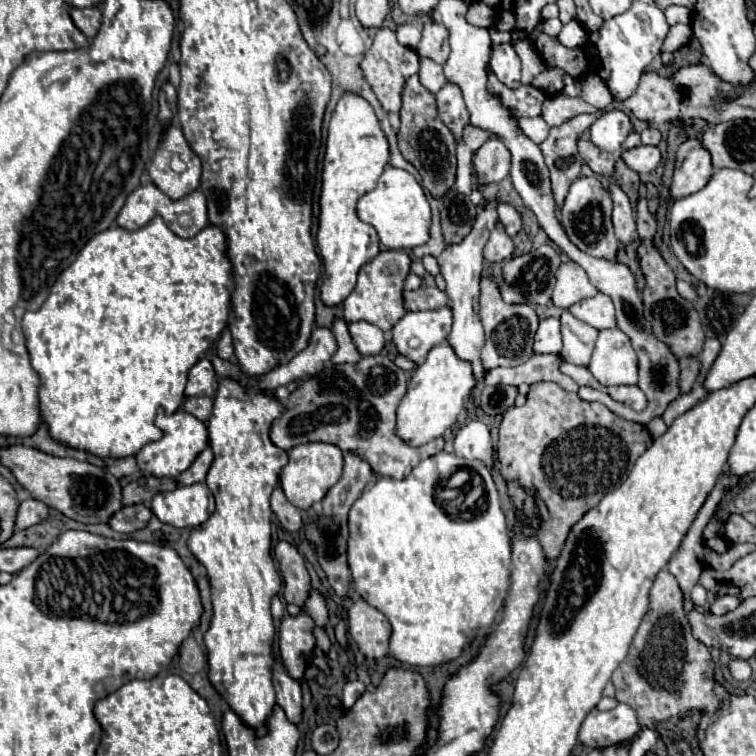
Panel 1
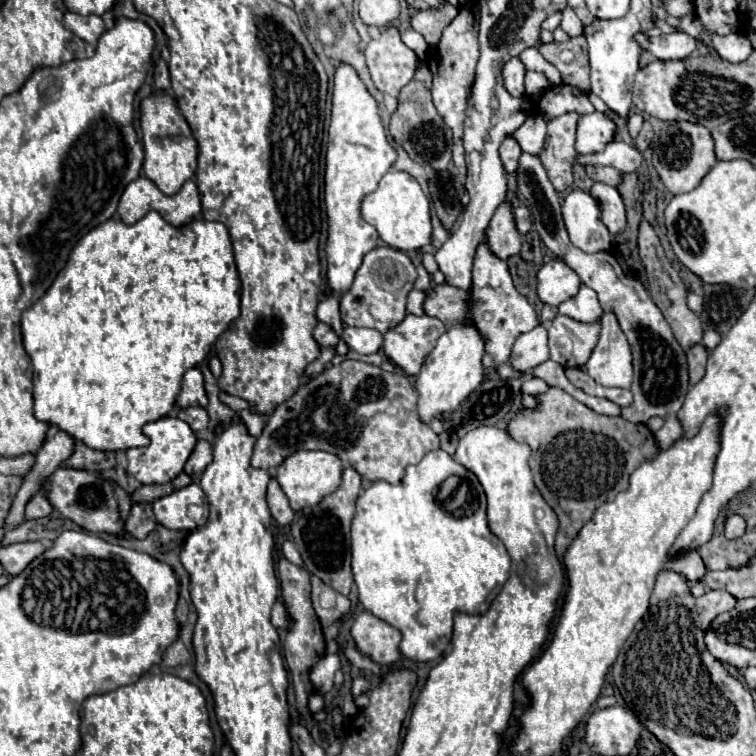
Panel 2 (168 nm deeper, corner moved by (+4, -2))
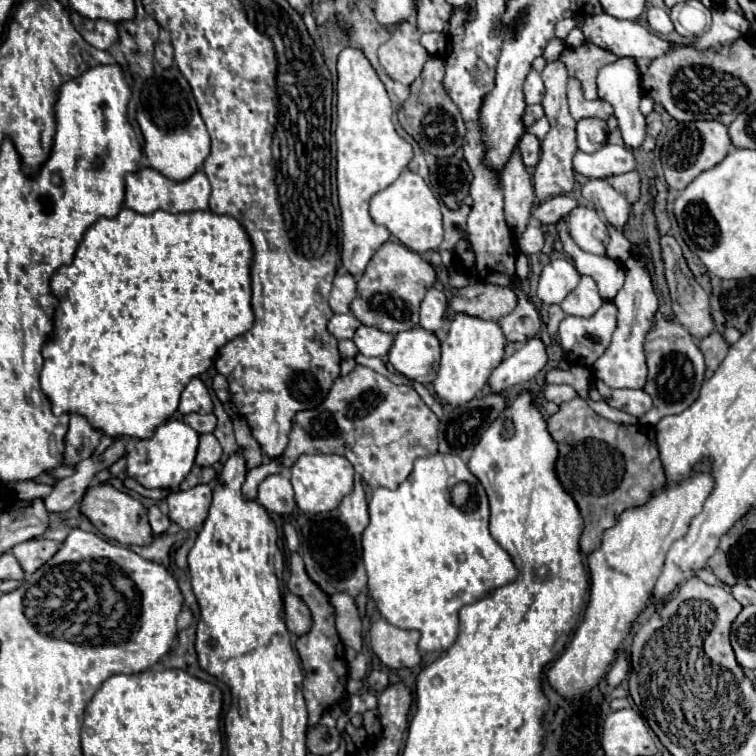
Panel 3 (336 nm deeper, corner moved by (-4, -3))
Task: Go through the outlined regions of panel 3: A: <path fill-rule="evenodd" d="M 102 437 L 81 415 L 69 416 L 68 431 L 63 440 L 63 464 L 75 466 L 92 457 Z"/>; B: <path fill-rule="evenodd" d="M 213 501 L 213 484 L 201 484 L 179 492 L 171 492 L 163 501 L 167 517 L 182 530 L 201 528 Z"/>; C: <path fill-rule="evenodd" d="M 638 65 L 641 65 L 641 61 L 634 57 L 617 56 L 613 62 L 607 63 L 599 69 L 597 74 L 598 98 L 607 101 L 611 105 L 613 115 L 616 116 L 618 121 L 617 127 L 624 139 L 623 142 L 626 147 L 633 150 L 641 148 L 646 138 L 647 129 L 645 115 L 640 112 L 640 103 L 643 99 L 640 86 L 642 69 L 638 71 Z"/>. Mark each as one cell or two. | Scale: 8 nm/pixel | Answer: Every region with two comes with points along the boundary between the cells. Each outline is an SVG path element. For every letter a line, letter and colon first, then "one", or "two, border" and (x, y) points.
A: one
B: one
C: one

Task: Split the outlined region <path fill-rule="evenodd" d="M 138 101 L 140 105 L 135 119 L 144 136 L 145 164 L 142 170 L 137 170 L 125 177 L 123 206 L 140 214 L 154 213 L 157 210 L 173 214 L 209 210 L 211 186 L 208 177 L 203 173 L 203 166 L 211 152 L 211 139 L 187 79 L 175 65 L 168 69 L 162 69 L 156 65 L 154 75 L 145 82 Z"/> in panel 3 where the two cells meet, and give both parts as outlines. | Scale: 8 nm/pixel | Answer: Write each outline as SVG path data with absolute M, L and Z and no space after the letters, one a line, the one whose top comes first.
M156 65L154 75L145 82L138 101L140 105L135 119L137 119L144 136L143 156L145 165L164 174L164 177L174 182L185 181L188 177L192 177L196 171L203 170L204 161L211 152L211 139L198 111L190 85L178 67L173 65L168 69L162 69Z
M144 164L142 170L130 173L125 177L125 200L123 206L140 214L154 213L163 210L167 213L191 213L192 211L209 210L211 186L203 170L196 171L185 181L170 181L164 174Z

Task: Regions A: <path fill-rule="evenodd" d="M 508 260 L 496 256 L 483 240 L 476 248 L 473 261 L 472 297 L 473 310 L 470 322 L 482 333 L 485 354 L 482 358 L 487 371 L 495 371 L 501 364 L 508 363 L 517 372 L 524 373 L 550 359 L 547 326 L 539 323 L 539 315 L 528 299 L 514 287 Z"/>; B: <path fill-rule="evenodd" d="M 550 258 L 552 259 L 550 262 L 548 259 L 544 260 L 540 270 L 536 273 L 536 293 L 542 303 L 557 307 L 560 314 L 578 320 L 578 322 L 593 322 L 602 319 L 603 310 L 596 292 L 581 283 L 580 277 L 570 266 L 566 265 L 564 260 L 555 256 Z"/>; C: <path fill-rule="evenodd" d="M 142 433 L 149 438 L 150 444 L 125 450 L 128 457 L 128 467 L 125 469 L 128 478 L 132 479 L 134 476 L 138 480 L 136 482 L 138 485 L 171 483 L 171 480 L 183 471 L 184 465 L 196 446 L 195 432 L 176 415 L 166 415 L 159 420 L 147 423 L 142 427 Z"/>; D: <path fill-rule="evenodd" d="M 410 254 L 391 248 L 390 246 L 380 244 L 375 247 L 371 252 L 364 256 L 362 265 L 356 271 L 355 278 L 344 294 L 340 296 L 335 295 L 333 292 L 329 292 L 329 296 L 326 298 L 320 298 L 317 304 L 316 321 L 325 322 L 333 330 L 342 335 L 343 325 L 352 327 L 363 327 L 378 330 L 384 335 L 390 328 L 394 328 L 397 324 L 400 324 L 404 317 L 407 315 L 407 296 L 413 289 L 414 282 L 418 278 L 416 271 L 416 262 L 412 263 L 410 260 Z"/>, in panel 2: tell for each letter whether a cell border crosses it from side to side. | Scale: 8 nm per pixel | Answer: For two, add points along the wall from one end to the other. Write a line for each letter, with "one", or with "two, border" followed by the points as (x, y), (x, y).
A: two, border (539, 323), (529, 331), (524, 332), (512, 344), (507, 362)
B: two, border (581, 283), (576, 292), (562, 301), (557, 307)
C: one
D: two, border (339, 296), (338, 308), (343, 324)

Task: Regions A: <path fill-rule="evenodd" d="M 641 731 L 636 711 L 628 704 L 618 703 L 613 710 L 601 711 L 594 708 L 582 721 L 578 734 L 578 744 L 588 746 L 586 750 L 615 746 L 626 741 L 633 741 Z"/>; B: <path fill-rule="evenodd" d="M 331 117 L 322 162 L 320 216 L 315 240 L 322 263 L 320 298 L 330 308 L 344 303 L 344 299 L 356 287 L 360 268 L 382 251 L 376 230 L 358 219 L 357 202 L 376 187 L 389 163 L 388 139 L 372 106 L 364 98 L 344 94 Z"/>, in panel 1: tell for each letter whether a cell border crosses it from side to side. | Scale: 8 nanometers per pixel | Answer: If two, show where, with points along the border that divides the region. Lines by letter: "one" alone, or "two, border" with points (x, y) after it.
A: one
B: one

